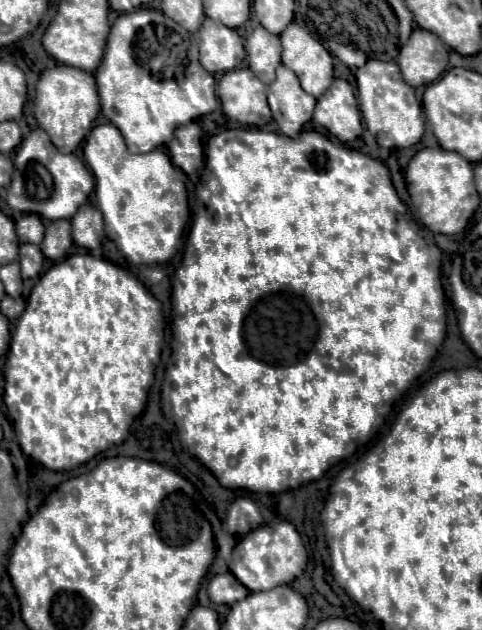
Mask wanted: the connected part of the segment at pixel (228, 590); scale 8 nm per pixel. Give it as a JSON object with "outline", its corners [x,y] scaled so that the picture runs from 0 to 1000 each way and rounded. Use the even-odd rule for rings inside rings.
{"outline":[[[463,910],[463,913],[438,916],[434,932],[429,932],[434,951],[442,957],[467,957],[467,960],[483,960],[496,951],[508,951],[512,941],[517,938],[479,910]]]}

